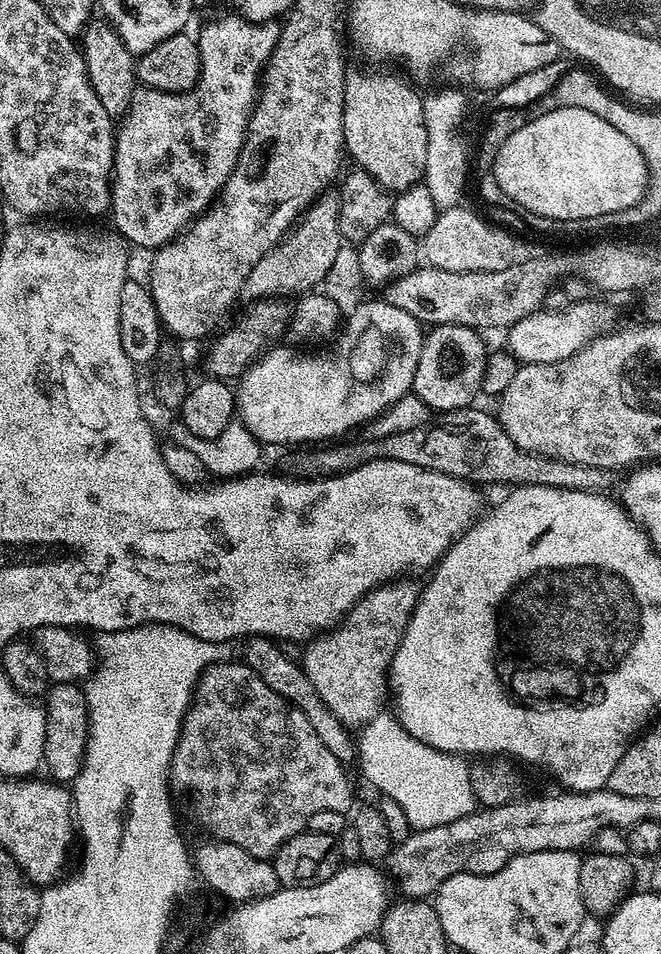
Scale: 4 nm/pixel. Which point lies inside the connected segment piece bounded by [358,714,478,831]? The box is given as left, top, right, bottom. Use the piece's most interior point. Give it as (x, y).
(433, 788)

